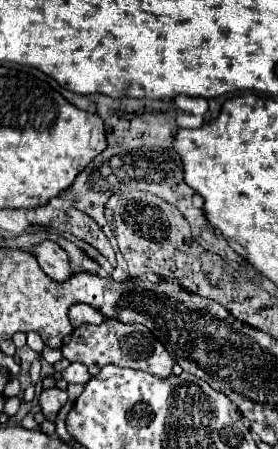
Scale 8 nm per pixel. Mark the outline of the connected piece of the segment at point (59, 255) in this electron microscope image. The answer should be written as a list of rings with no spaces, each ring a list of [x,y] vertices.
[[[43,241],[35,247],[33,255],[37,257],[41,269],[55,281],[65,281],[73,275],[69,255],[53,241]]]

